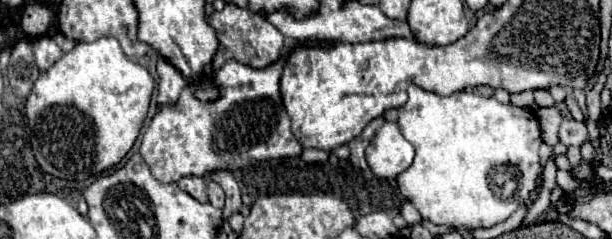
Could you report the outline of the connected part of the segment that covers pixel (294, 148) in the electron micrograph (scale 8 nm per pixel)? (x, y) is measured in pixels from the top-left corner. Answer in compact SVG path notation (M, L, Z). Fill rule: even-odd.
M295 42L277 62L265 68L251 68L231 58L219 70L207 72L195 82L187 84L175 104L161 106L153 116L139 148L139 154L149 166L151 174L159 182L169 184L183 176L203 178L205 174L217 170L235 172L271 158L299 156L301 144L291 132L289 114L285 112L279 92L279 78L289 52L303 44L327 48L331 42ZM209 84L219 88L219 96L215 100L203 102L195 96L195 92L199 88L207 88Z

